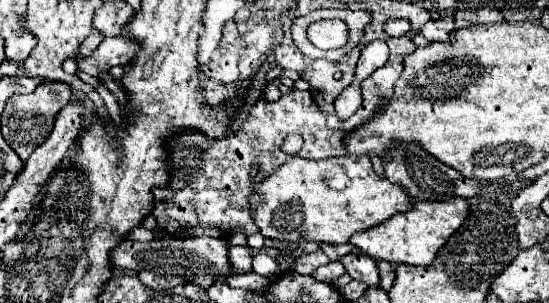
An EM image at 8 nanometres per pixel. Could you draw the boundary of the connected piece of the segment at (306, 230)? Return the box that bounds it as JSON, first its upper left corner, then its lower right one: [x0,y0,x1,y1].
[249,156,411,244]

